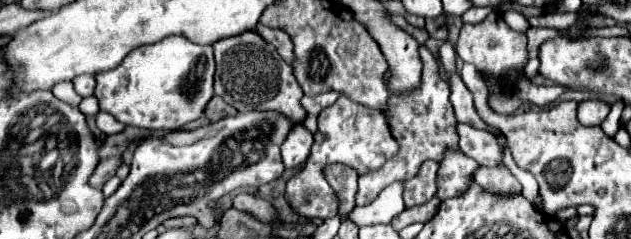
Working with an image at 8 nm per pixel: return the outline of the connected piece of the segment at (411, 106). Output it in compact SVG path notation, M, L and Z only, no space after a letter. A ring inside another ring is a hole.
M423 45L419 47L419 53L421 53L421 59L423 59L421 87L415 93L401 95L401 97L395 97L395 95L389 93L391 115L389 115L387 121L389 121L391 133L399 141L401 149L379 171L359 177L357 205L369 205L381 193L381 189L391 185L393 181L407 181L407 179L415 177L417 171L419 171L419 165L425 159L441 161L447 147L457 147L457 139L459 139L457 131L455 131L457 119L455 119L455 113L451 109L451 101L449 101L449 85L447 85L447 81L443 81L439 77L439 65L435 61L435 55L431 55L429 49L425 49Z

